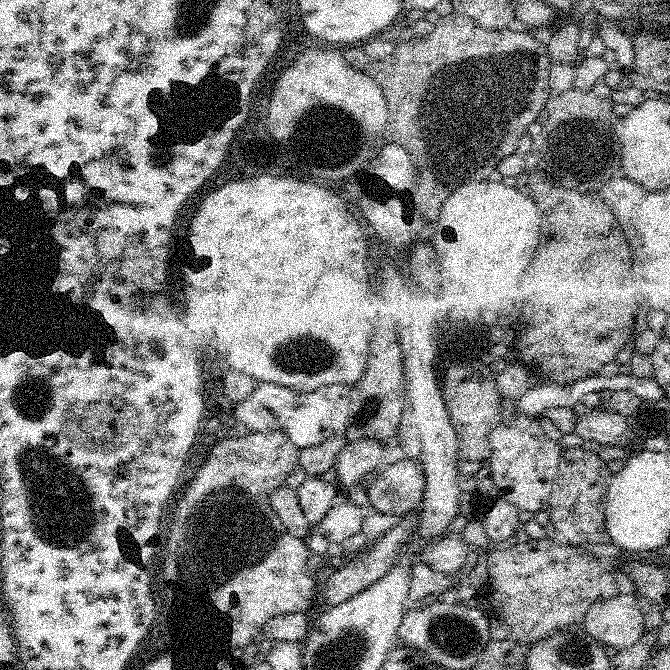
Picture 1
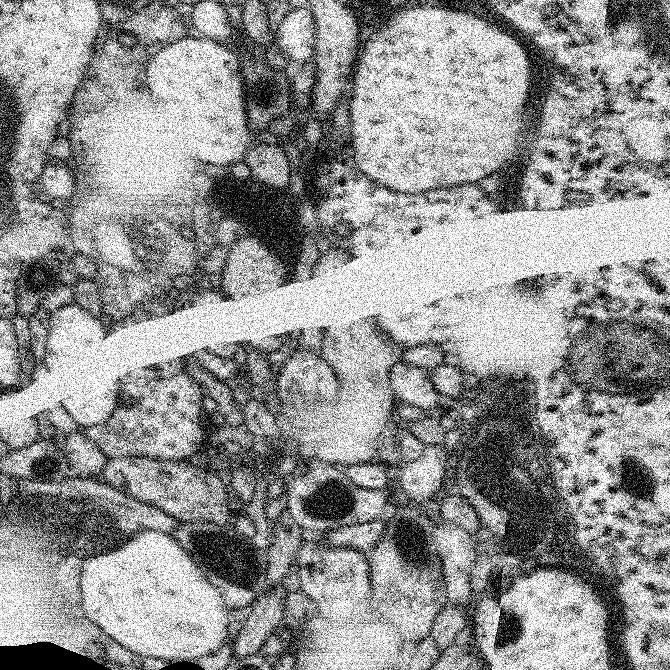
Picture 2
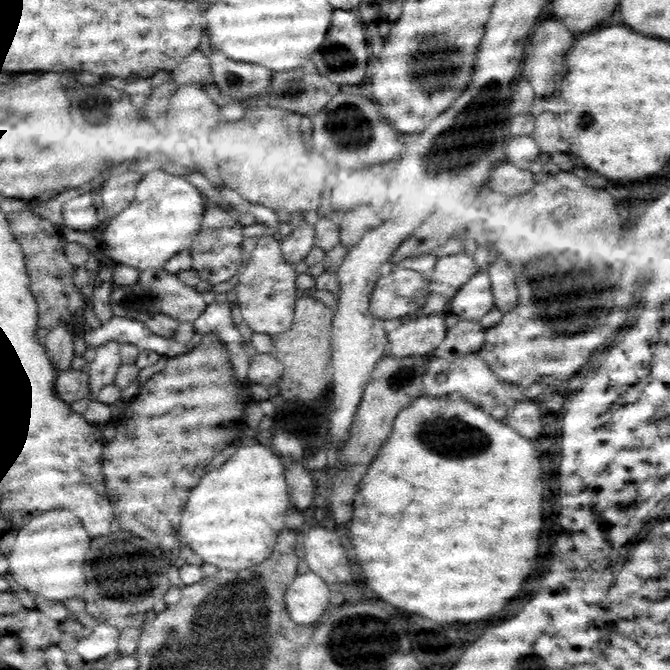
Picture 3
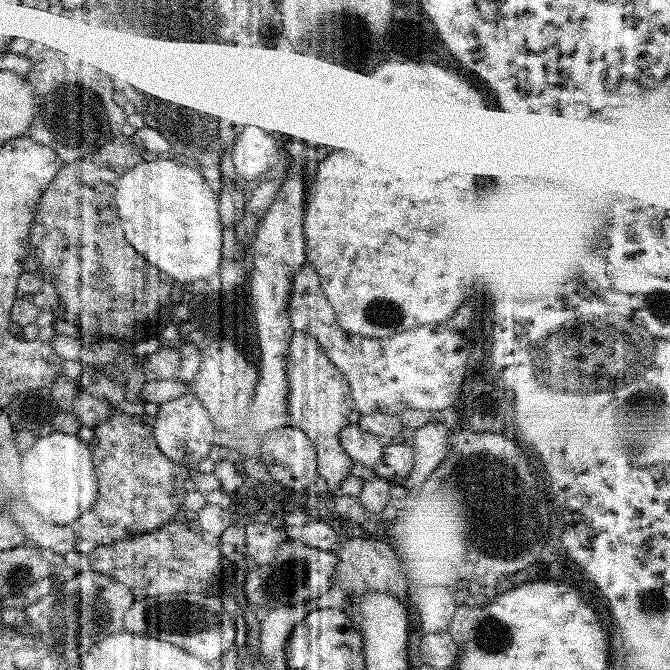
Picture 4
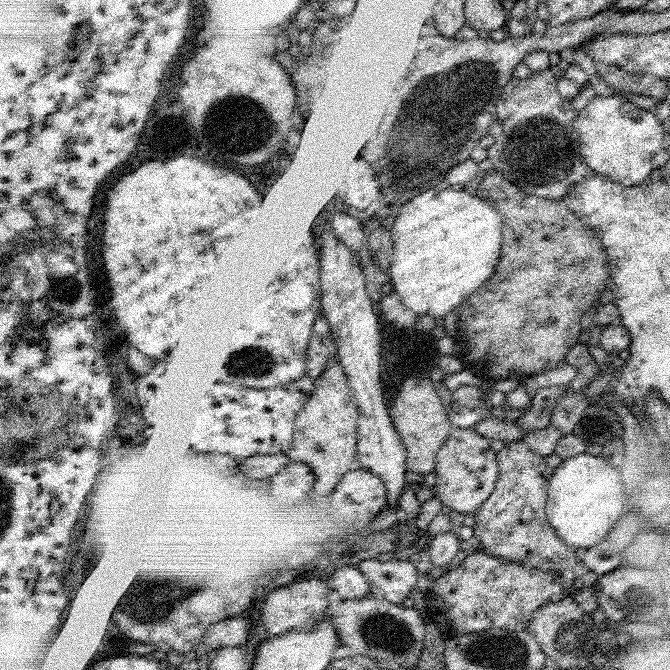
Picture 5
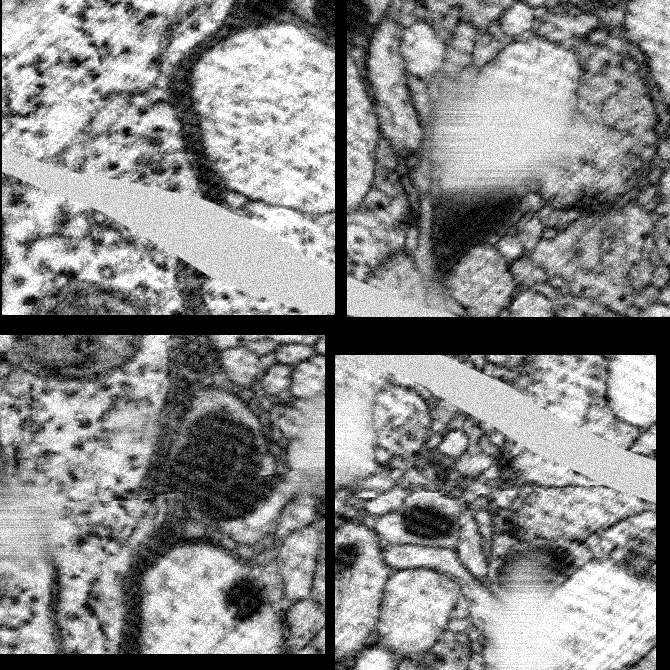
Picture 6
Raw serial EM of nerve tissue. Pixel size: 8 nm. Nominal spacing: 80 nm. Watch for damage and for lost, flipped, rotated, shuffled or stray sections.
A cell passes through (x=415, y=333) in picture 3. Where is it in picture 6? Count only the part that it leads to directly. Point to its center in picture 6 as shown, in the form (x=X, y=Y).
(x=310, y=377)

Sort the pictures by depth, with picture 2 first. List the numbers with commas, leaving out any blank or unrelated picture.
2, 6, 4, 5, 1, 3

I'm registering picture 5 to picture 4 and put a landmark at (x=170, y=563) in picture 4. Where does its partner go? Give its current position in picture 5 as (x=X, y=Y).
(x=486, y=598)

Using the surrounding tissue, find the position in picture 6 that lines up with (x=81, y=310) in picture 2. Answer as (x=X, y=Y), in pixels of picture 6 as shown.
(x=653, y=311)

